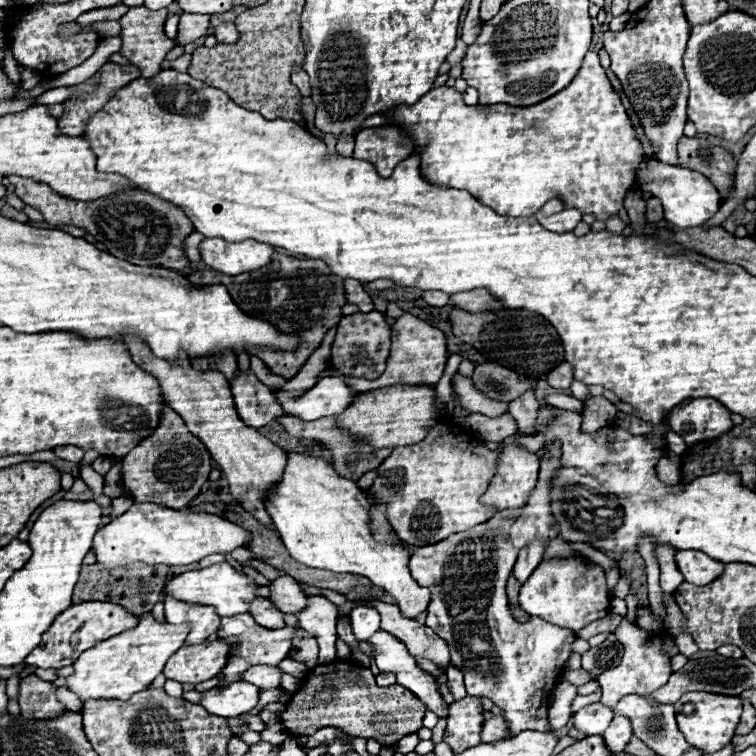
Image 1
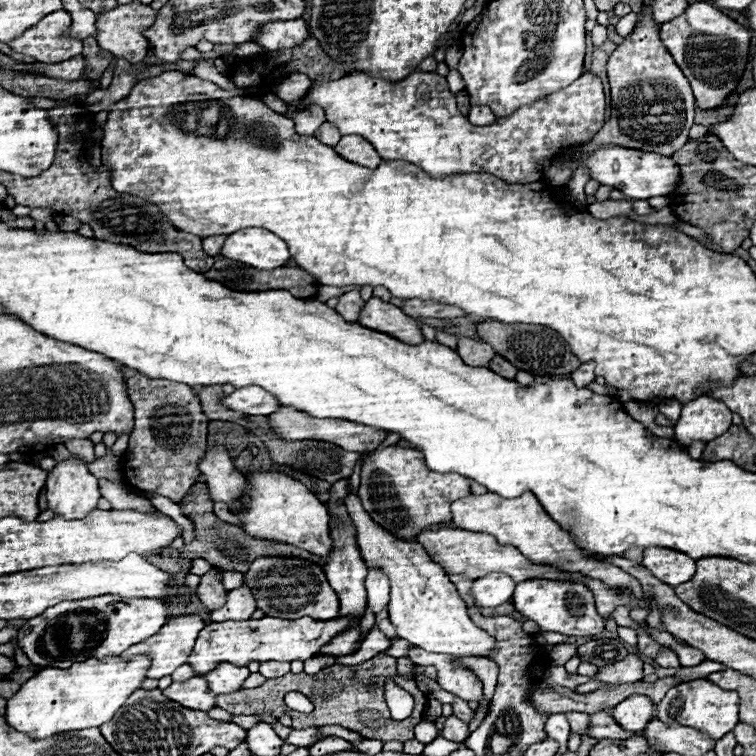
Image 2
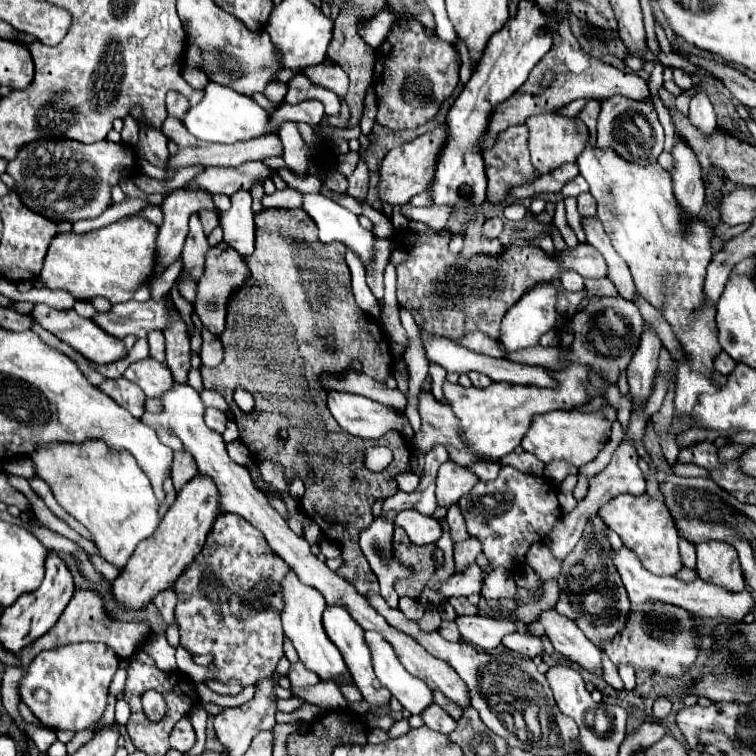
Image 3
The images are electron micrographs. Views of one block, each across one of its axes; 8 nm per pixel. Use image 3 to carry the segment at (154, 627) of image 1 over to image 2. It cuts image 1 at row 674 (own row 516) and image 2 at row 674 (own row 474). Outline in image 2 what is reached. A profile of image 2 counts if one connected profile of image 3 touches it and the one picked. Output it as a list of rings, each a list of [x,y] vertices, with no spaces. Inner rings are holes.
[[[138,654],[136,658],[124,660],[120,656],[108,656],[108,658],[92,658],[88,662],[76,662],[76,666],[68,670],[52,670],[44,668],[36,676],[32,676],[28,682],[22,684],[22,688],[8,700],[6,706],[6,718],[8,724],[20,732],[32,734],[36,738],[48,738],[58,732],[68,732],[68,730],[84,730],[84,728],[98,728],[106,724],[120,706],[124,706],[126,698],[142,688],[142,682],[146,680],[146,670],[150,668],[150,656]]]

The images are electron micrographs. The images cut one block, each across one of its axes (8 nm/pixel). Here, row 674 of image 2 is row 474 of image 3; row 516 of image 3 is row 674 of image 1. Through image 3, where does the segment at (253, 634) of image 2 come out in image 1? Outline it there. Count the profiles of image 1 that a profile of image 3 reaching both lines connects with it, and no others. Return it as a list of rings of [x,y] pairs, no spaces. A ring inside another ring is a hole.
[[[216,640],[196,646],[182,646],[168,658],[164,666],[164,676],[180,684],[200,684],[214,678],[226,664],[230,654],[230,644]]]

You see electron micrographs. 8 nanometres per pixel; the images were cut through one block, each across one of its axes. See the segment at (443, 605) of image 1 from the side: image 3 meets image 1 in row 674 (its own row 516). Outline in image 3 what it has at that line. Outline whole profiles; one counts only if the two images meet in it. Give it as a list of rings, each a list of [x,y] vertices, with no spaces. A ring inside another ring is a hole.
[[[502,466],[500,474],[492,482],[478,482],[464,498],[460,498],[460,508],[468,526],[468,534],[480,538],[482,550],[488,556],[492,568],[504,566],[516,570],[534,542],[546,538],[560,518],[560,504],[556,498],[556,488],[544,478],[520,472],[512,466]]]

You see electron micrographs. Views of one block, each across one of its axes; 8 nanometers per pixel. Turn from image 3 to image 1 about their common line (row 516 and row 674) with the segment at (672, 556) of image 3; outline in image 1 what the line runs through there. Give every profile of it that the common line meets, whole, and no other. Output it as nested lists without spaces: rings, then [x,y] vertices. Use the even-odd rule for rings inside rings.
[[[626,616],[622,618],[620,626],[616,628],[616,638],[622,642],[624,646],[624,656],[620,666],[604,672],[598,676],[598,684],[602,686],[602,704],[606,706],[614,706],[620,698],[628,696],[628,694],[652,694],[654,690],[658,690],[660,686],[664,686],[668,682],[668,678],[672,676],[672,668],[670,668],[670,656],[662,650],[662,644],[666,638],[658,638],[656,632],[648,632],[644,628],[640,628],[638,624],[630,622]]]

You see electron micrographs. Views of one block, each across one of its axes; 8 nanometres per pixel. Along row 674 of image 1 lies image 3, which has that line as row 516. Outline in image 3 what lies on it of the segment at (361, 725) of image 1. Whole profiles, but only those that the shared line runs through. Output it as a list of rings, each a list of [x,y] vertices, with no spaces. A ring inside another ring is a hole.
[[[270,208],[260,212],[256,216],[256,250],[250,258],[246,258],[252,278],[236,296],[232,296],[226,330],[220,338],[224,346],[224,360],[216,368],[202,366],[200,372],[204,378],[204,388],[220,392],[224,400],[230,404],[230,410],[238,422],[242,416],[252,416],[254,422],[238,424],[240,428],[246,428],[240,430],[240,440],[248,446],[252,456],[258,462],[280,464],[284,468],[288,482],[292,482],[294,478],[300,478],[304,482],[306,492],[300,498],[302,510],[322,528],[328,540],[340,544],[342,566],[338,568],[338,574],[344,576],[348,582],[354,582],[356,590],[364,596],[368,592],[378,592],[380,588],[376,574],[370,570],[370,564],[358,546],[358,536],[374,520],[372,504],[376,500],[382,500],[384,496],[392,496],[398,492],[398,484],[394,476],[402,472],[410,472],[412,452],[406,446],[406,440],[402,438],[400,432],[390,432],[382,436],[382,446],[390,446],[390,450],[394,452],[392,464],[380,474],[366,470],[362,462],[364,450],[380,442],[362,440],[340,430],[338,422],[334,420],[334,416],[326,406],[328,390],[320,384],[320,378],[324,374],[328,376],[344,374],[350,368],[352,360],[360,362],[362,372],[372,376],[380,384],[384,384],[386,378],[392,374],[390,340],[384,336],[382,328],[376,326],[372,318],[366,318],[366,312],[362,312],[362,308],[356,304],[350,288],[350,270],[346,266],[344,252],[346,248],[342,242],[330,242],[330,244],[320,242],[316,234],[316,224],[300,208],[294,210]],[[236,386],[246,388],[254,396],[256,410],[252,414],[244,414],[240,408],[236,408],[232,398],[232,390]],[[282,428],[288,430],[290,434],[286,444],[280,444],[276,440],[276,434]],[[300,450],[304,450],[306,454],[302,456]]]

